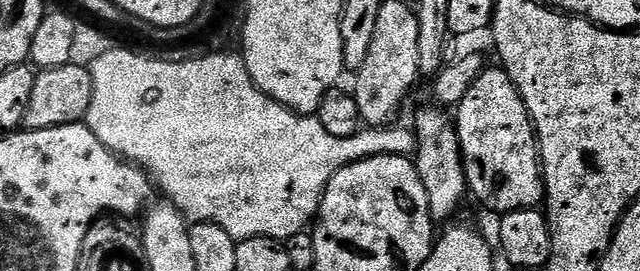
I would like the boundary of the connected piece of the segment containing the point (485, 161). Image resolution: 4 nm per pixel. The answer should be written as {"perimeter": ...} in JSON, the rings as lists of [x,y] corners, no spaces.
{"perimeter":[[[483,70],[457,104],[456,126],[462,142],[462,162],[466,164],[466,185],[473,198],[475,195],[488,210],[497,213],[538,207],[543,202],[542,160],[534,123],[506,71]]]}

